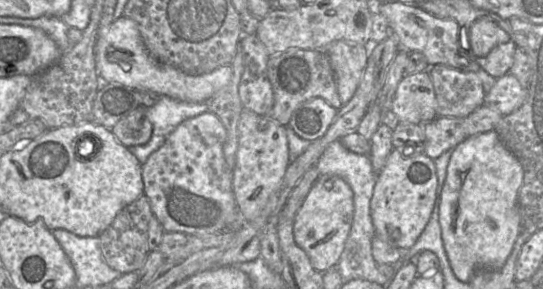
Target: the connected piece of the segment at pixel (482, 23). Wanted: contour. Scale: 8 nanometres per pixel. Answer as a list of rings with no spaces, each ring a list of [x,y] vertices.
[[[481,17],[471,25],[468,40],[474,54],[484,57],[494,47],[508,42],[509,35],[493,20]]]

